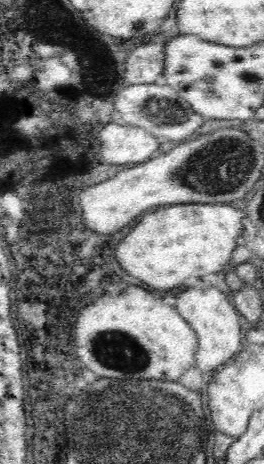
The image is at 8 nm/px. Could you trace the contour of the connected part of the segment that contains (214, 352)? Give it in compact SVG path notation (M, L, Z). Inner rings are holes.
M186 288L177 296L177 310L185 318L198 338L198 349L194 366L201 372L209 372L219 364L227 363L241 348L241 327L235 307L227 299L227 295L217 288Z

